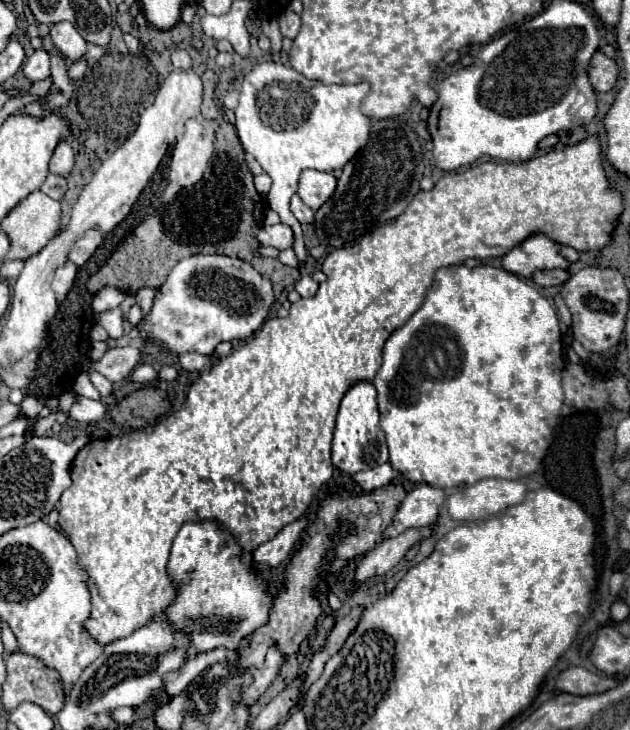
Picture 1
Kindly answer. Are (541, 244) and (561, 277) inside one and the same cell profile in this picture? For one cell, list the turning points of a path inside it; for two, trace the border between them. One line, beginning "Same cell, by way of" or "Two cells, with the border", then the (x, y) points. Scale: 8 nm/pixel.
Two cells, with the border (533, 282), (533, 276), (538, 271), (551, 271), (552, 269), (563, 269), (572, 271)

